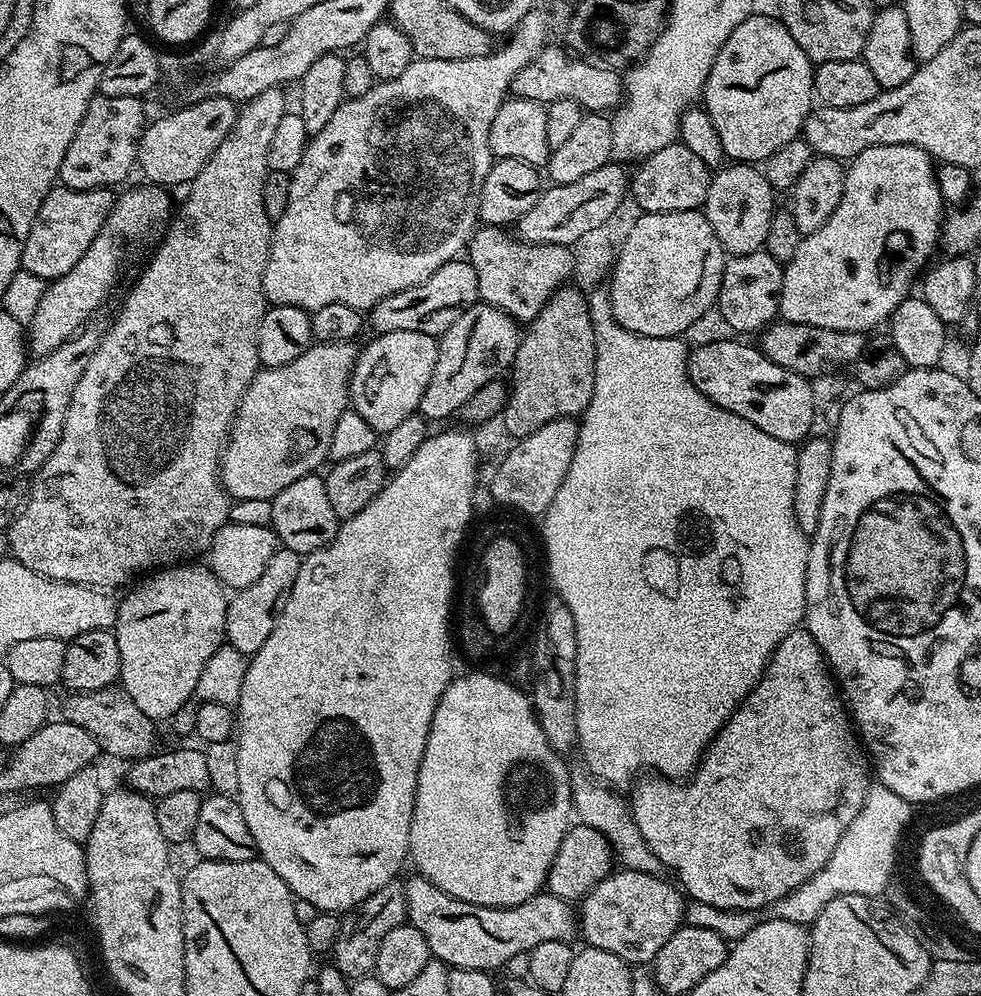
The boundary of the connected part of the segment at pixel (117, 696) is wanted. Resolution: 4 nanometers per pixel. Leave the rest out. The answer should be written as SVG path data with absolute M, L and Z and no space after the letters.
M119 686L99 688L96 692L81 692L67 697L68 712L66 719L74 726L82 726L98 742L101 753L106 757L117 756L123 762L135 762L157 751L157 725L142 710L138 710L134 698L126 694Z

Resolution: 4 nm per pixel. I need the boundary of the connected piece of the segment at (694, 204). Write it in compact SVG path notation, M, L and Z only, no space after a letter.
M679 142L666 146L639 161L640 168L630 180L630 196L636 199L641 213L681 212L691 208L699 209L706 198L710 170L686 146Z

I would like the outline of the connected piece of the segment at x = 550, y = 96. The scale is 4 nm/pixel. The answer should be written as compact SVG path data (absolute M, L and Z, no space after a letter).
M545 46L538 54L538 58L534 58L534 62L522 66L522 70L518 70L518 74L514 74L512 79L511 95L530 98L545 106L553 104L555 100L570 98L581 104L585 113L608 114L619 108L624 99L621 73L584 58L573 58L563 47L561 48Z

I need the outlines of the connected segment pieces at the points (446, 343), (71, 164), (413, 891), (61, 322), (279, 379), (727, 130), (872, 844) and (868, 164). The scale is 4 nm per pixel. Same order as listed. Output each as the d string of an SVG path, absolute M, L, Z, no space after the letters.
M483 302L473 304L470 310L460 315L454 326L441 333L437 341L439 348L434 374L422 394L419 414L430 422L444 420L455 413L457 415L482 386L497 379L498 372L507 371L511 367L521 335L517 321L502 310Z
M93 96L74 134L74 142L70 142L66 158L62 158L59 183L74 190L112 188L122 183L131 174L132 168L134 172L138 164L140 139L146 127L144 103L138 96Z
M412 874L403 885L407 923L422 930L422 938L426 938L433 957L449 968L492 972L503 969L514 955L532 952L541 942L572 944L578 936L577 909L569 901L551 896L547 890L537 892L513 908L487 908L454 898L419 874Z
M144 182L141 185L141 188L132 188L115 197L110 214L102 230L98 232L98 238L94 238L94 242L90 244L90 250L86 250L74 270L45 287L42 302L38 302L38 310L32 323L26 328L26 348L33 357L49 356L54 350L58 350L58 346L81 331L91 321L88 319L107 302L124 267L148 243L151 245L157 238L163 237L174 212L174 200L172 204L171 198L164 193L167 191L159 184Z
M316 342L301 356L294 358L294 362L286 362L286 366L261 367L238 406L222 453L220 482L232 500L266 498L271 501L282 494L290 482L298 482L298 478L313 475L319 469L316 467L328 460L334 425L350 404L348 379L352 377L352 366L356 363L357 355L357 345L352 342Z
M747 16L734 34L726 38L722 50L718 50L718 58L714 58L714 66L706 78L702 107L710 114L710 122L714 122L714 130L718 130L722 138L725 157L732 162L756 166L768 160L774 150L782 150L786 142L797 139L803 133L808 113L814 107L813 61L808 59L802 46L794 42L784 21L772 16Z
M879 782L869 783L866 802L862 802L862 810L858 810L858 818L846 826L842 838L838 838L838 846L834 846L834 854L830 854L830 862L822 866L802 886L798 886L790 894L770 905L773 917L811 926L822 914L822 910L834 898L842 894L862 894L879 897L889 880L893 879L896 868L896 847L900 844L900 835L914 812L913 805L907 800L898 798L894 790Z
M870 146L870 150L862 150L862 154L858 154L854 159L850 161L847 165L846 171L844 173L844 189L842 190L842 202L838 202L838 206L834 210L834 214L830 214L830 218L826 222L822 222L822 226L818 230L809 232L807 234L801 235L800 245L798 246L798 251L794 253L794 258L790 258L788 264L783 265L784 277L782 278L782 290L780 291L780 311L779 315L783 319L788 320L792 324L805 324L806 326L818 326L819 328L825 328L826 330L834 330L835 332L863 332L865 334L871 333L873 330L871 328L876 328L880 323L891 321L892 311L898 307L903 300L907 300L910 293L913 291L912 283L917 283L918 277L929 267L930 261L933 259L932 251L937 251L940 242L940 230L944 223L944 217L946 215L946 201L944 195L940 193L940 184L936 181L936 170L937 165L934 163L932 155L926 150L922 150L918 146Z

